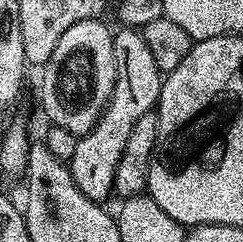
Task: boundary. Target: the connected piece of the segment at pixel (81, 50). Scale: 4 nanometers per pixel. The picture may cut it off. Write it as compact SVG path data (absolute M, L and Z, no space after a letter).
M100 19L77 21L66 31L62 31L62 39L58 39L58 47L54 47L54 55L42 65L44 74L40 77L40 105L51 124L66 127L66 131L83 135L89 133L98 123L102 111L108 106L110 95L114 91L116 64L114 63L114 47L112 46L113 30L107 29Z

